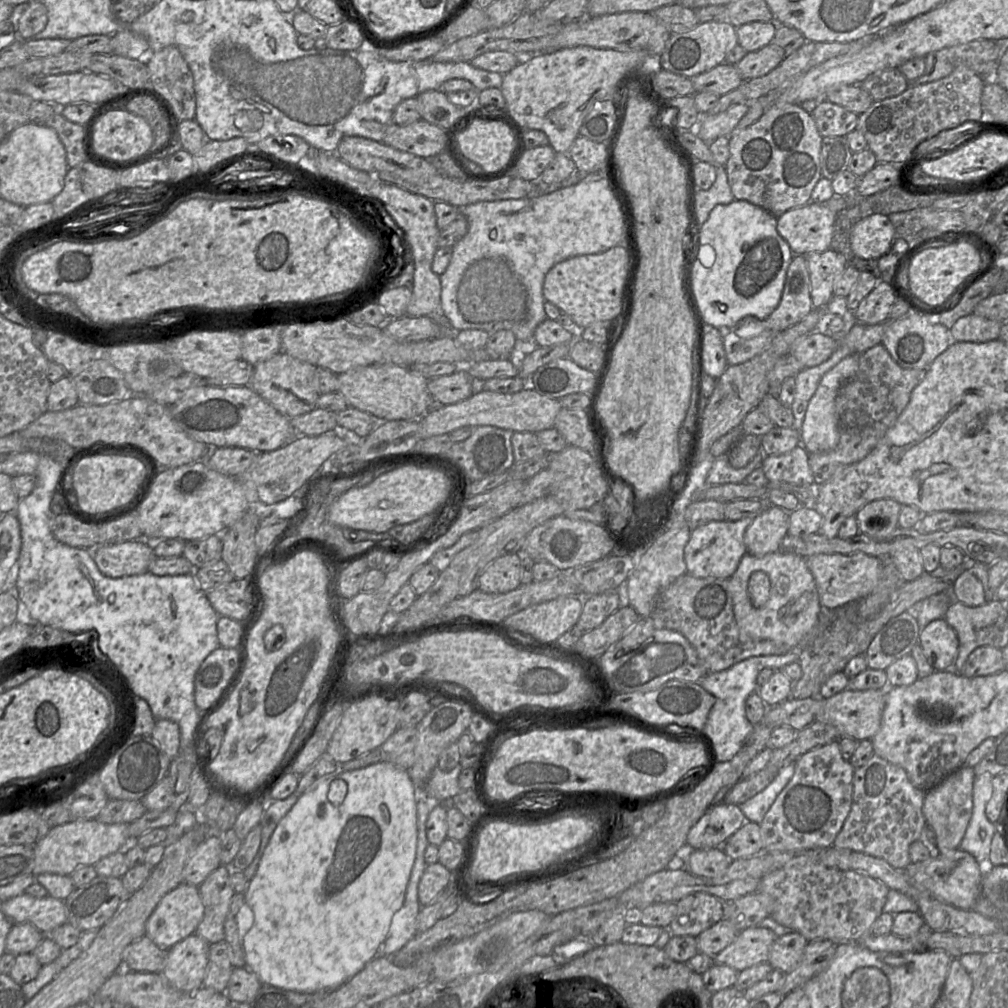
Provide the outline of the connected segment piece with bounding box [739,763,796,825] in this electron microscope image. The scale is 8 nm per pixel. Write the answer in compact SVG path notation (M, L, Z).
M790 763L788 766L782 768L764 790L739 805L747 820L759 825L761 824L778 794L793 777L795 768L795 763Z

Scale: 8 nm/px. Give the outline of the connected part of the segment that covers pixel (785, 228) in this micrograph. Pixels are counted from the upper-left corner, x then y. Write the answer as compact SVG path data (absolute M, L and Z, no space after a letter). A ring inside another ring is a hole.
M821 203L808 204L788 210L777 217L777 231L787 241L794 255L808 255L831 248L836 212Z

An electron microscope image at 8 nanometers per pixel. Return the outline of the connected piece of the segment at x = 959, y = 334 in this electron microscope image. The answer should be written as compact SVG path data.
M972 313L955 322L951 328L951 337L956 342L982 343L996 340L999 339L1003 323Z

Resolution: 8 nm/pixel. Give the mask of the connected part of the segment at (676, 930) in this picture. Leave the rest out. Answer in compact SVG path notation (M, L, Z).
M705 892L689 894L676 905L676 915L668 927L673 936L697 937L724 918L725 903Z

